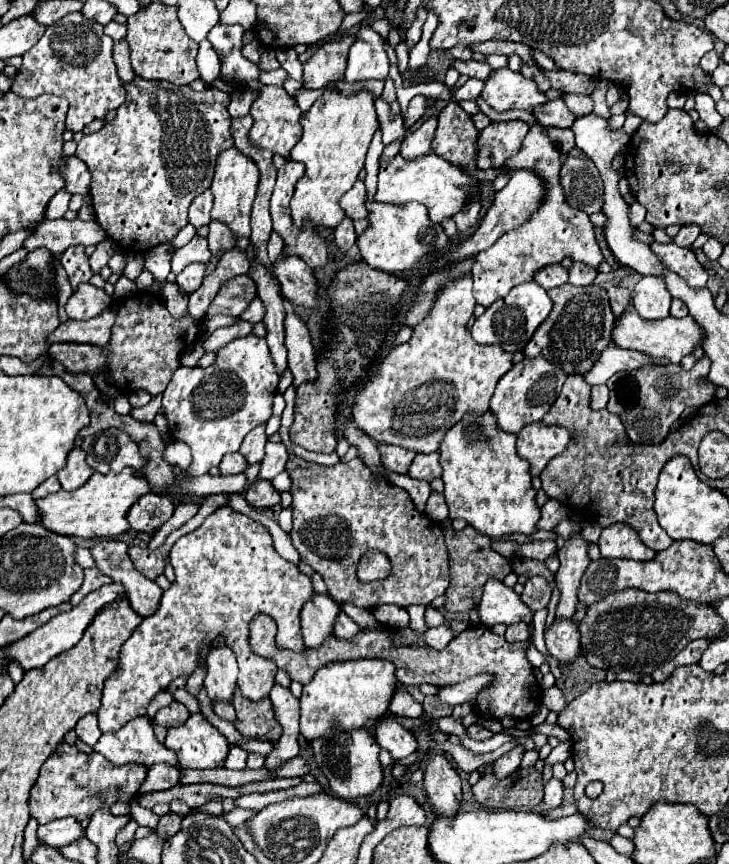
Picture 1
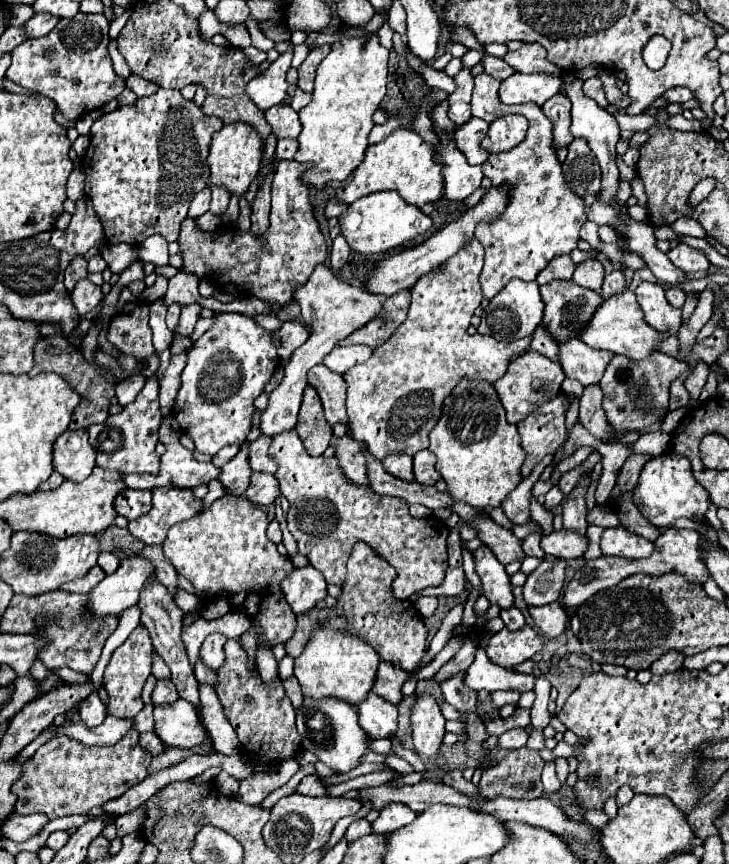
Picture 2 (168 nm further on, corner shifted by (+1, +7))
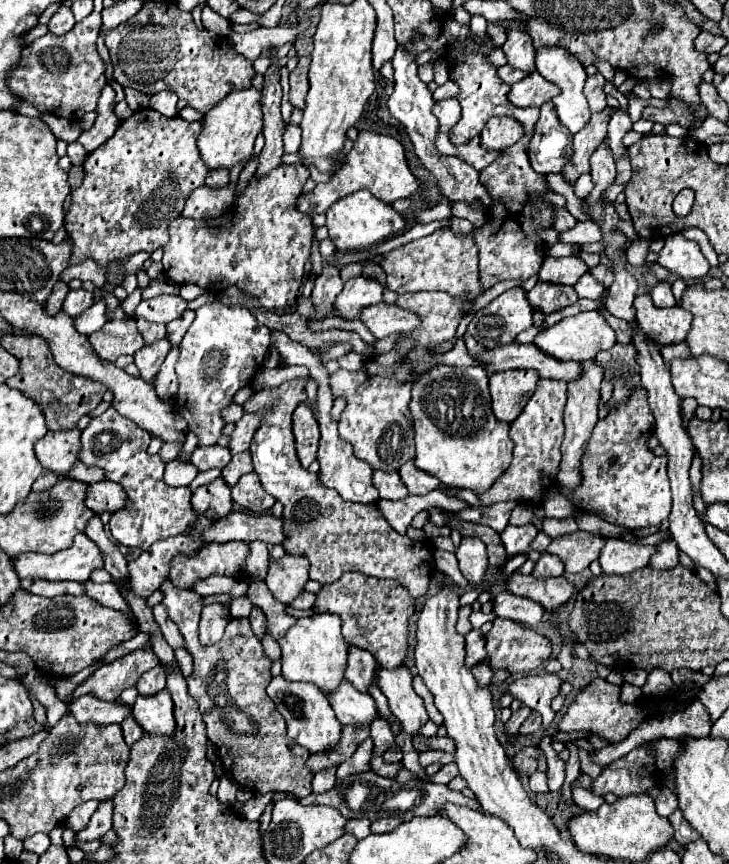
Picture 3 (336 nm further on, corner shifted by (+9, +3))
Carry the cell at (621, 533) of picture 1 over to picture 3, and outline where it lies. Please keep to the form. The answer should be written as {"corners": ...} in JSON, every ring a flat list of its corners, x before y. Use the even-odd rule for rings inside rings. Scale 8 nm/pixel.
{"corners":[[606,539,606,545,600,553,600,565,604,573,612,575,626,575,638,569,648,567,650,557,654,555,654,545,640,545,640,543,626,543,620,539]]}

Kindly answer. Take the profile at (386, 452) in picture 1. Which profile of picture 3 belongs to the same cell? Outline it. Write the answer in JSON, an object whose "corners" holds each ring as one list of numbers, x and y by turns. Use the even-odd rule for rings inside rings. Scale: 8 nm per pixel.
{"corners":[[374,471,374,487,380,493,380,499,404,499,408,495,406,485,402,485,402,479,398,477,398,471,394,473,382,473,382,471]]}

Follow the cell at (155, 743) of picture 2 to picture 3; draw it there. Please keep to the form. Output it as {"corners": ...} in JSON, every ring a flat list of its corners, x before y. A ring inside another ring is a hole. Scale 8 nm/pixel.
{"corners":[[126,717,126,721,120,723,122,731,124,731,124,741,126,745,132,745,134,741,138,741,138,737,142,737,142,727,132,719,132,717]]}

